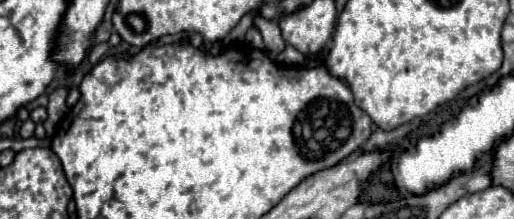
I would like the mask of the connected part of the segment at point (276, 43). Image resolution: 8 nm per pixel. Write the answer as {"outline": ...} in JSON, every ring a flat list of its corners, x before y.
{"outline":[[256,16,254,20,256,28,262,32,262,38,264,38,264,44,270,52,274,54,280,54,286,46,286,42,282,40,282,34,280,34,280,28,276,22,270,22,270,20,264,20,262,16]]}

